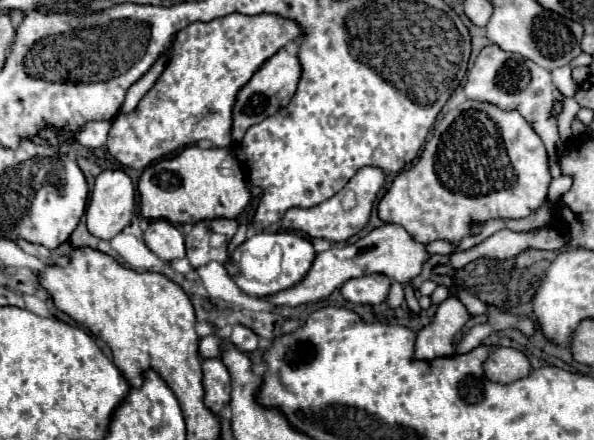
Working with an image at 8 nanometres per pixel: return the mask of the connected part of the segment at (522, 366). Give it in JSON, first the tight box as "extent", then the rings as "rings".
{"extent":[484,347,530,383],"rings":[[[496,347],[484,361],[484,373],[494,383],[512,383],[530,373],[530,363],[516,349]]]}

